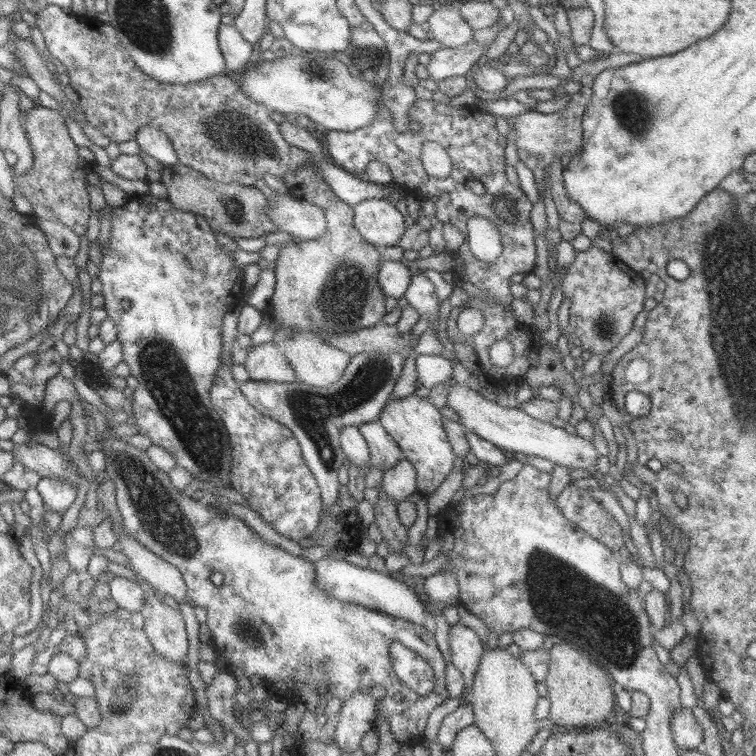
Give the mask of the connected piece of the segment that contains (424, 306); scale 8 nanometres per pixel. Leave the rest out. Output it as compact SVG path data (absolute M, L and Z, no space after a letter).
M411 271L409 286L403 293L407 304L417 312L421 318L428 318L428 328L436 329L435 318L437 318L438 302L431 282L424 272Z

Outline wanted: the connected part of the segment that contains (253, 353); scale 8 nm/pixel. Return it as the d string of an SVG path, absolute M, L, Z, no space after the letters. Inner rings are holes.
M272 341L248 347L243 365L251 381L277 382L277 384L296 381L293 368L285 360L277 344Z

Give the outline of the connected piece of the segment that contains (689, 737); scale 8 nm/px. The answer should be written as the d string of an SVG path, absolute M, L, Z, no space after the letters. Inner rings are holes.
M677 708L670 718L673 742L680 751L693 750L702 741L702 729L689 708Z

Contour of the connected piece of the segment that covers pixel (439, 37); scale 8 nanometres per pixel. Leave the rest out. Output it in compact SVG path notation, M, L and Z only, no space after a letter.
M455 3L432 10L426 22L429 25L429 38L441 47L459 47L472 40L472 29L458 14Z

